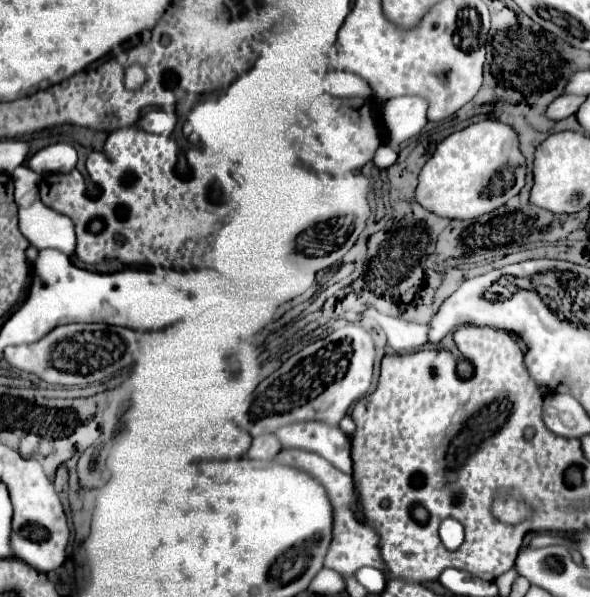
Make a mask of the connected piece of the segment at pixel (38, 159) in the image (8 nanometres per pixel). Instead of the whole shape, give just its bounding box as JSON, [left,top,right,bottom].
[29,143,77,173]

